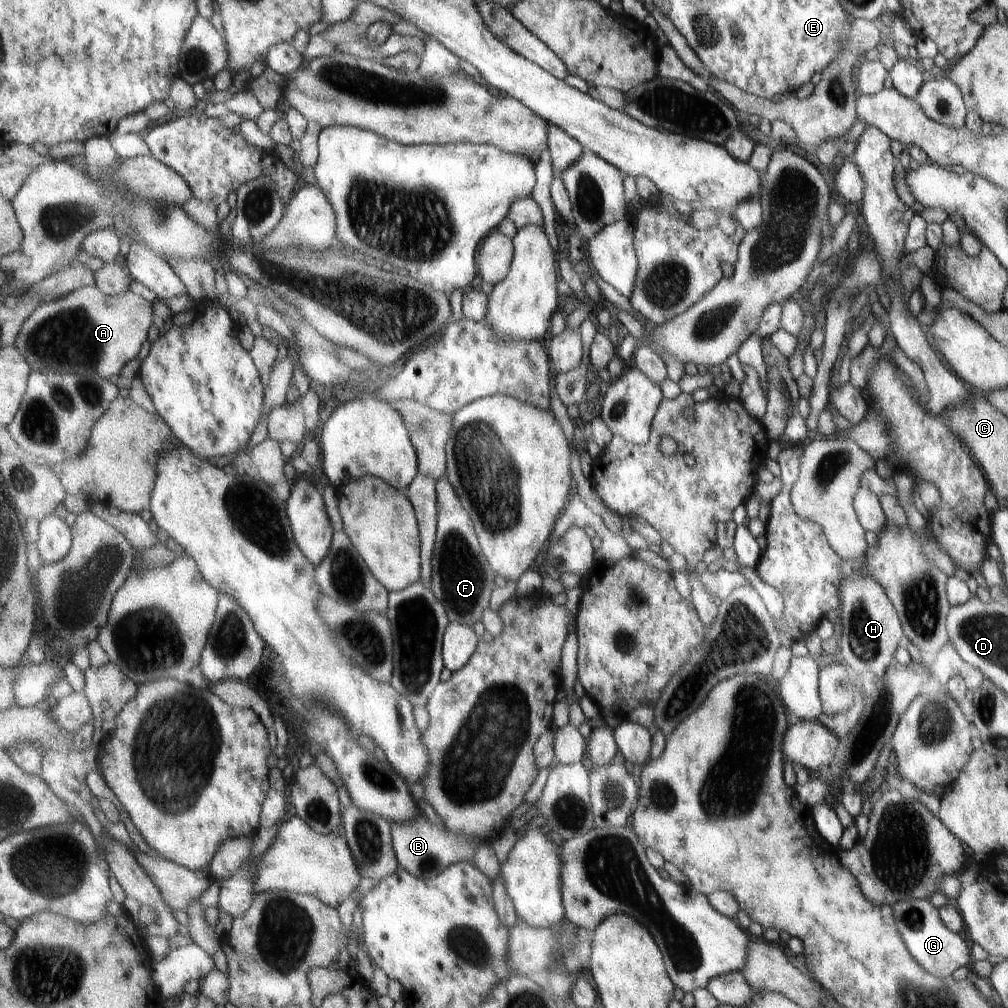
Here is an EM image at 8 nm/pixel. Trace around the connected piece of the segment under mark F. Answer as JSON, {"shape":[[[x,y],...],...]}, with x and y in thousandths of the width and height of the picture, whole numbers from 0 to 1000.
{"shape":[[[443,474],[434,477],[435,489],[435,530],[431,545],[430,572],[428,585],[439,599],[446,616],[467,622],[478,616],[481,605],[485,603],[487,587],[492,585],[493,570],[473,533],[468,513],[461,507],[452,485]]]}

